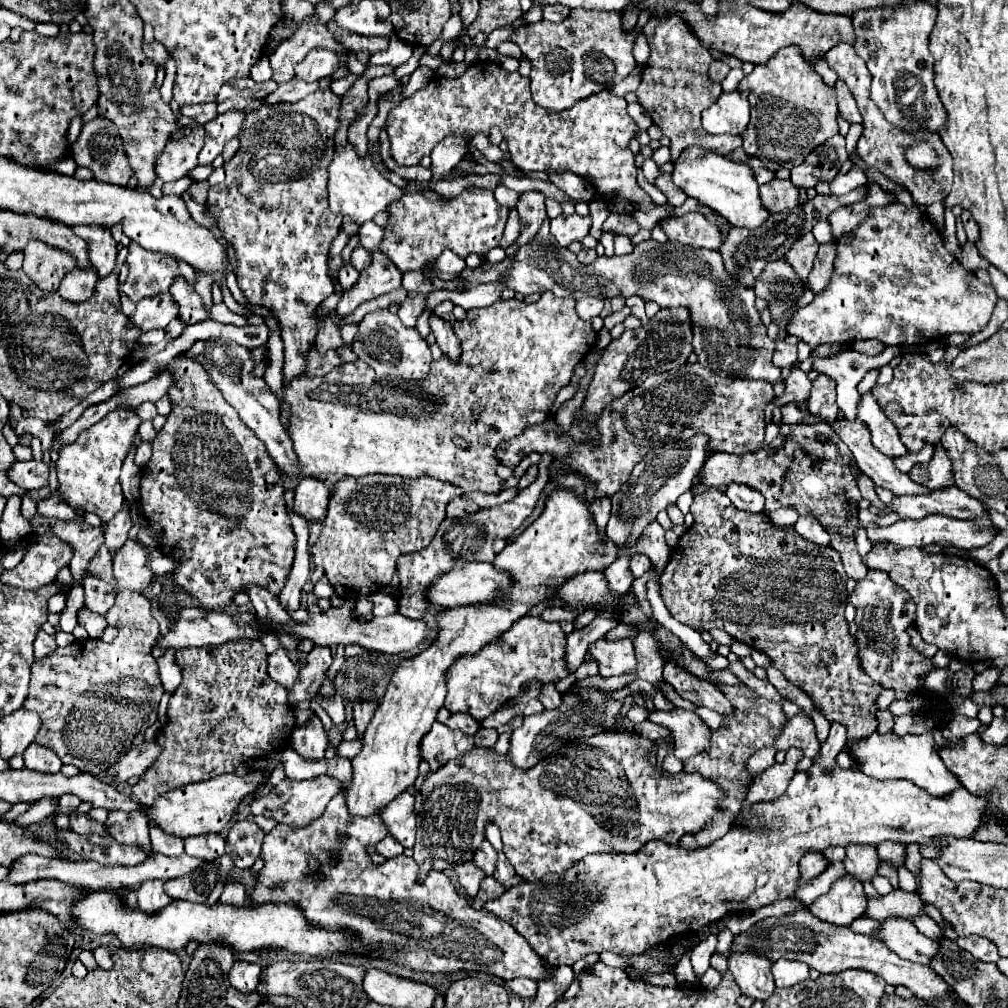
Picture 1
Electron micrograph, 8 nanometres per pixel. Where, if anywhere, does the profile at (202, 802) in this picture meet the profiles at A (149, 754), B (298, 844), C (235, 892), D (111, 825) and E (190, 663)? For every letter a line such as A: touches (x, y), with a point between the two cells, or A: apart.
A: apart
B: apart
C: apart
D: touches (147, 816)
E: touches (188, 783)

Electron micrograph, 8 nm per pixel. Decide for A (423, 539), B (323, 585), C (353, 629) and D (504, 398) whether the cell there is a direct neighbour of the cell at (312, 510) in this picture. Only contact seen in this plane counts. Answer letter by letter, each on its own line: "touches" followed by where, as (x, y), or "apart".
A: touches (328, 504)
B: apart
C: apart
D: touches (315, 477)

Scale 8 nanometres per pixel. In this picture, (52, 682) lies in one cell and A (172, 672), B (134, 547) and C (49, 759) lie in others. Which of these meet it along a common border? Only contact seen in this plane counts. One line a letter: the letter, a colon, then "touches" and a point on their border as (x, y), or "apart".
A: touches (159, 673)
B: touches (131, 591)
C: touches (52, 750)

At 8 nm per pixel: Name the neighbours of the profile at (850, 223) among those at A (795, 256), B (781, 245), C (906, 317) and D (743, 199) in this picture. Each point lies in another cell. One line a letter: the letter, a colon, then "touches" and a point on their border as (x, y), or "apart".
A: apart
B: touches (844, 207)
C: touches (863, 220)
D: apart

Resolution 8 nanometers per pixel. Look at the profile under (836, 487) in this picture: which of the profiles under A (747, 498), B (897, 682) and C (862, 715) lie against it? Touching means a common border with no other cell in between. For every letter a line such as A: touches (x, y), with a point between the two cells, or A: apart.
A: touches (752, 488)
B: touches (864, 576)
C: touches (840, 558)

